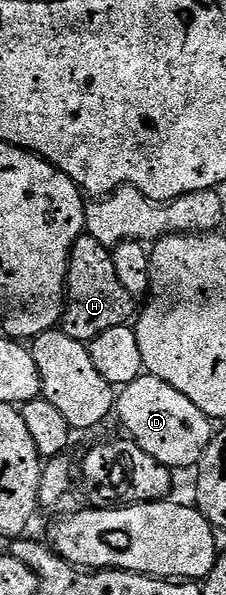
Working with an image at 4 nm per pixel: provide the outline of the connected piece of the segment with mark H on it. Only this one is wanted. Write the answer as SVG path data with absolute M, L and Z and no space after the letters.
M87 233L81 235L73 245L68 258L68 285L64 296L64 317L62 320L62 329L65 333L77 339L79 343L91 344L93 339L102 337L102 333L106 333L106 329L131 324L138 315L138 303L137 307L136 303L137 300L118 279L118 269L114 269L111 250L102 246L94 236Z

